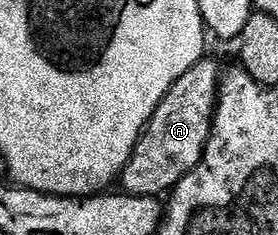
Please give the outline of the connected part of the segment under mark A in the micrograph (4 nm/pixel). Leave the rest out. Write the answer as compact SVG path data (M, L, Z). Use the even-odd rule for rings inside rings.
M210 57L200 59L185 77L178 79L169 89L169 93L157 105L153 117L147 122L147 128L143 130L143 136L137 141L133 149L131 159L125 165L121 176L122 190L128 195L154 195L166 196L174 191L184 177L201 161L201 157L207 148L207 142L211 136L211 125L215 122L215 107L219 103L219 81L221 67L218 67Z

